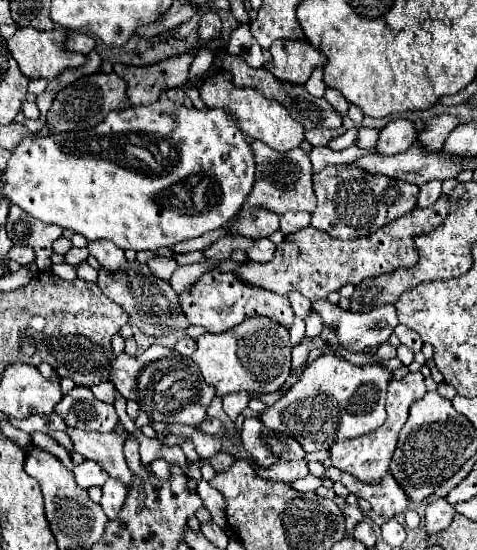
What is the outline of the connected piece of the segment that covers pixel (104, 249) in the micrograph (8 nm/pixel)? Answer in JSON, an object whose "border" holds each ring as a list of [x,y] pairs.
{"border":[[[91,241],[89,243],[89,253],[99,261],[101,269],[111,273],[117,273],[123,265],[125,265],[125,255],[123,249],[117,249],[117,245],[109,243],[109,241]]]}

